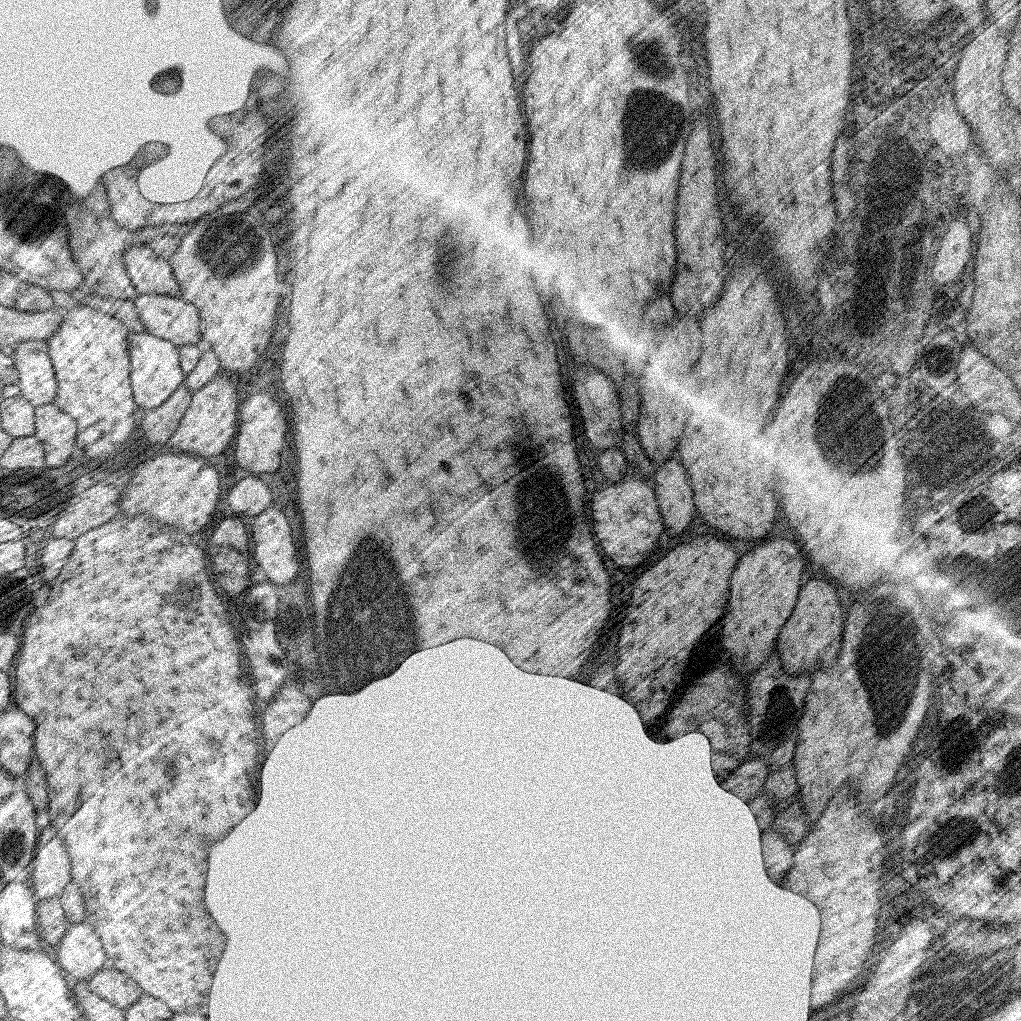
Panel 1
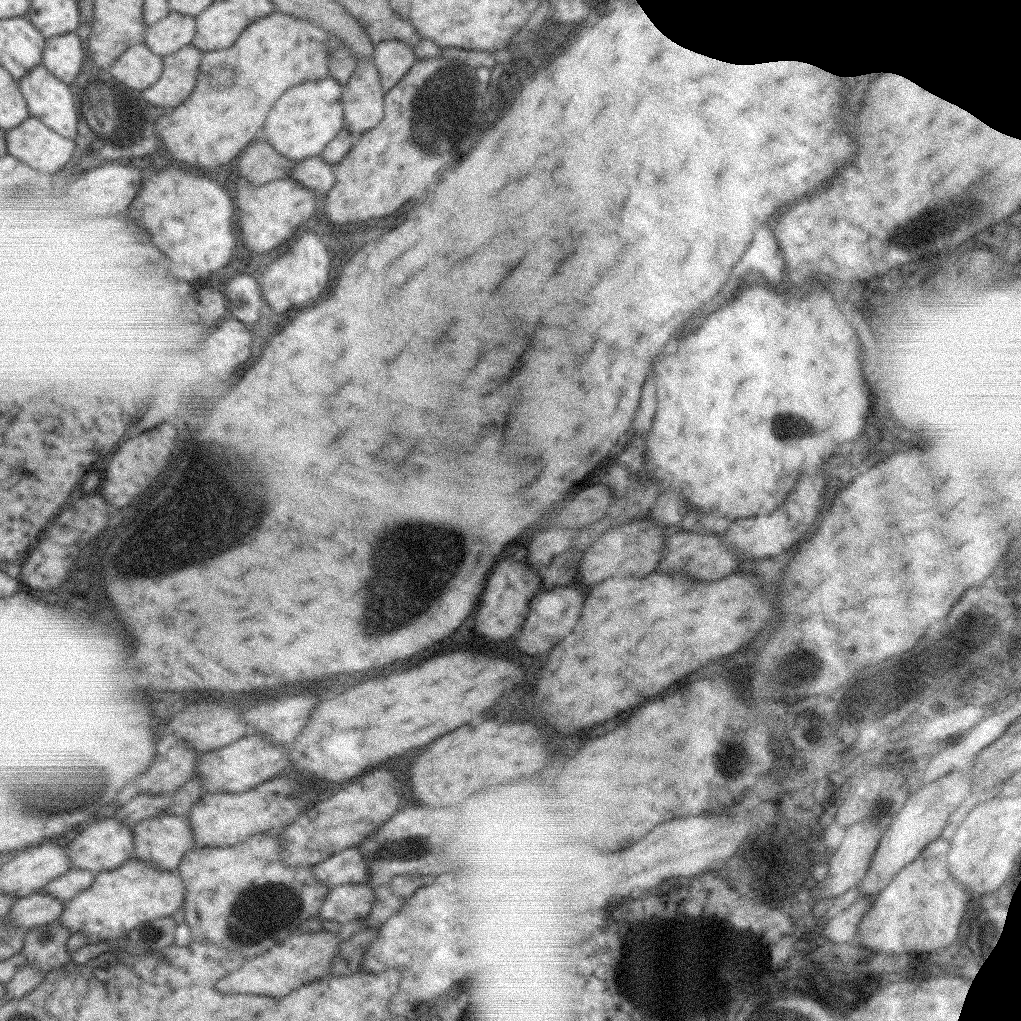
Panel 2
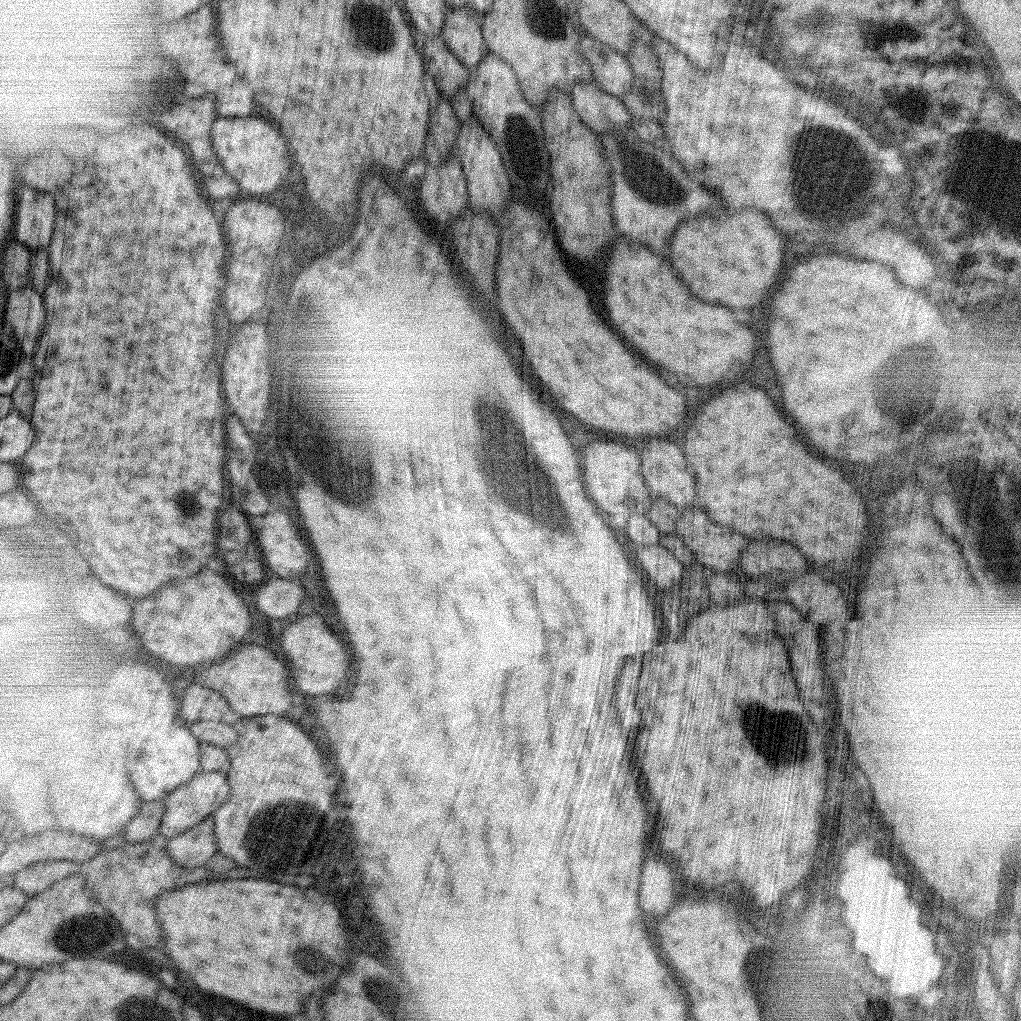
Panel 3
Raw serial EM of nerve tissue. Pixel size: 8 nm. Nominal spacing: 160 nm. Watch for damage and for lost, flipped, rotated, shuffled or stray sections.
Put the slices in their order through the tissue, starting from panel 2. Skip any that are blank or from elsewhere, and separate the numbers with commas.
2, 3, 1

